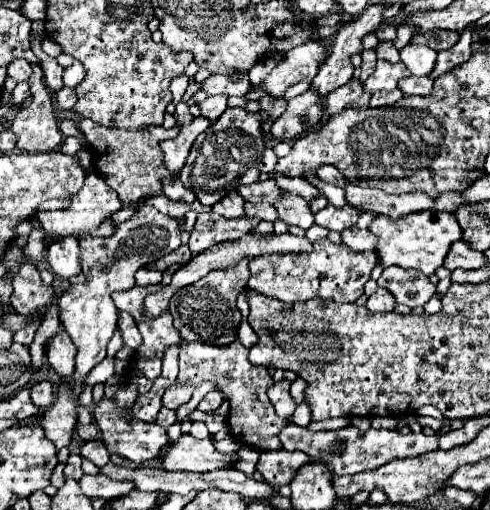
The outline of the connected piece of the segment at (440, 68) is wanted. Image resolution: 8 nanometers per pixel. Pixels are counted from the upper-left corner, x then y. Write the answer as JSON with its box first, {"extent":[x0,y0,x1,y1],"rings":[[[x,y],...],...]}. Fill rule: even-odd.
{"extent":[429,28,473,80],"rings":[[[471,28],[469,30],[463,30],[461,32],[461,40],[453,48],[443,50],[443,52],[437,54],[435,68],[429,74],[433,80],[439,78],[439,76],[443,76],[443,74],[447,74],[455,66],[459,66],[459,64],[463,64],[463,62],[469,60],[469,56],[471,56],[471,32],[473,32]]]}

